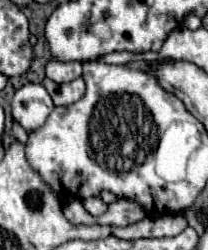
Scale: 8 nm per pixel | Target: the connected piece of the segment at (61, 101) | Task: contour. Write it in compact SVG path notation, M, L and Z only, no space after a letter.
M77 78L69 84L55 84L53 80L45 80L43 86L47 88L51 100L55 106L69 106L77 102L85 94L85 82L83 78Z

